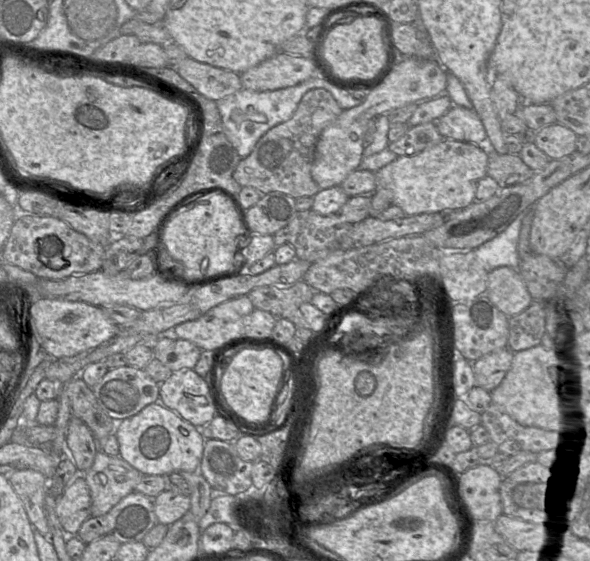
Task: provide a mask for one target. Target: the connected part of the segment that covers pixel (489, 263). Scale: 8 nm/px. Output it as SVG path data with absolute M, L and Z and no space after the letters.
M520 213L504 231L474 250L476 259L487 272L498 267L518 269L520 258L517 244L526 213Z

